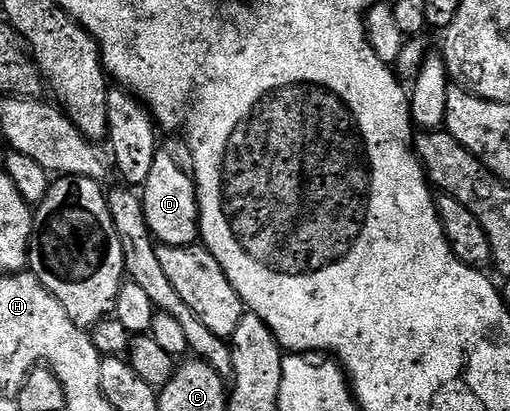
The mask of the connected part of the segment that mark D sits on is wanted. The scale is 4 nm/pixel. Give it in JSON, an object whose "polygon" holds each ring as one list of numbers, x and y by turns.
{"polygon":[[166,147,160,148,155,157,153,171,149,171,149,179,147,184,142,186,141,196,143,198,143,214,147,220,147,226,151,236,155,238,159,245,181,247,182,245,196,244,199,237,199,196,195,194,195,179,185,168,184,162,182,165]]}

